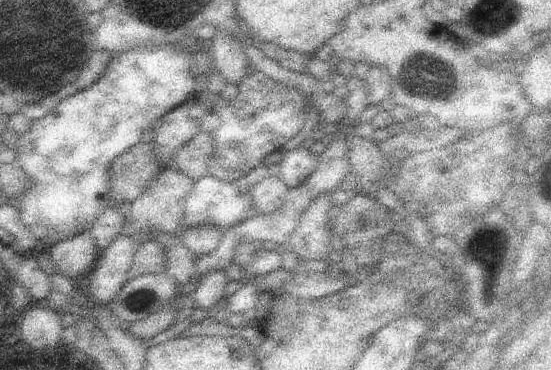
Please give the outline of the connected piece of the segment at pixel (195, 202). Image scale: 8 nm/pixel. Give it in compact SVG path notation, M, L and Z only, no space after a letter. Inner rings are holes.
M263 164L257 166L256 169L250 170L241 179L232 182L221 181L209 174L204 175L195 183L194 188L188 195L179 232L180 237L184 230L201 227L202 225L214 225L224 234L230 227L237 226L241 222L253 218L258 214L253 205L254 187L271 170Z

